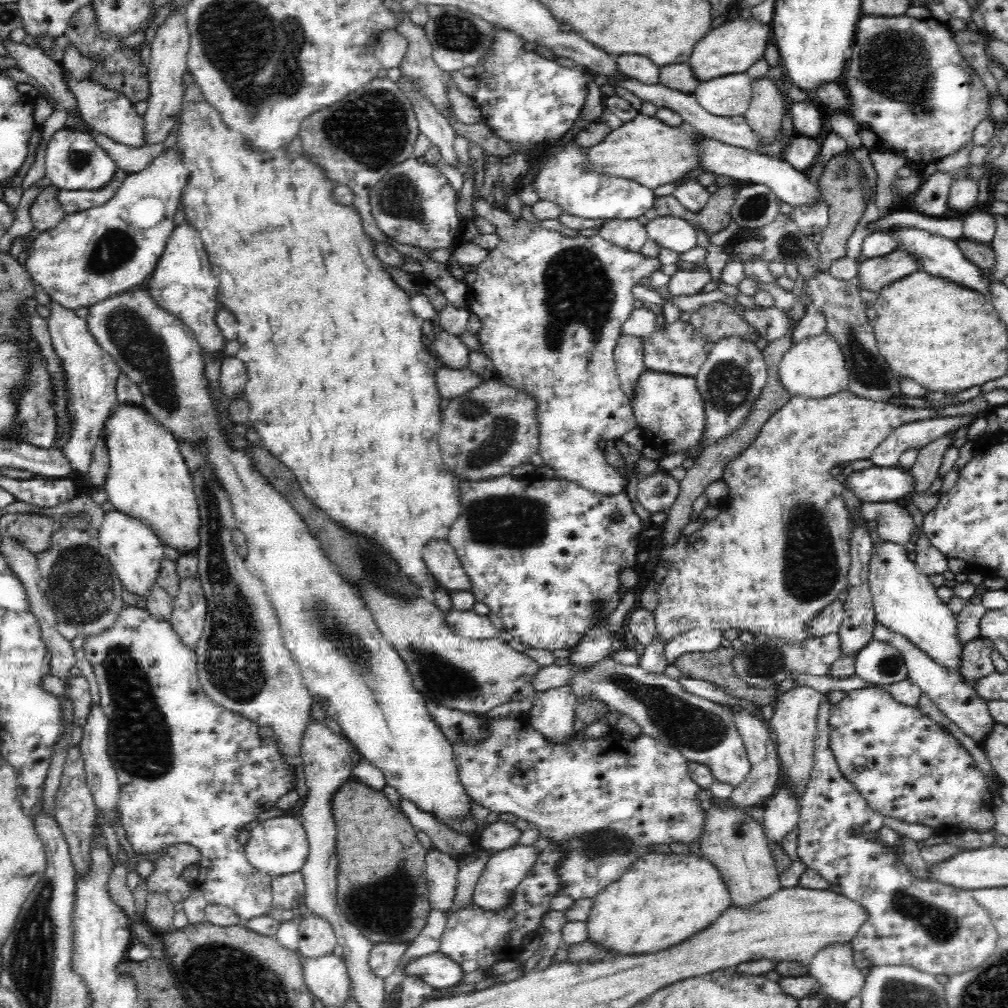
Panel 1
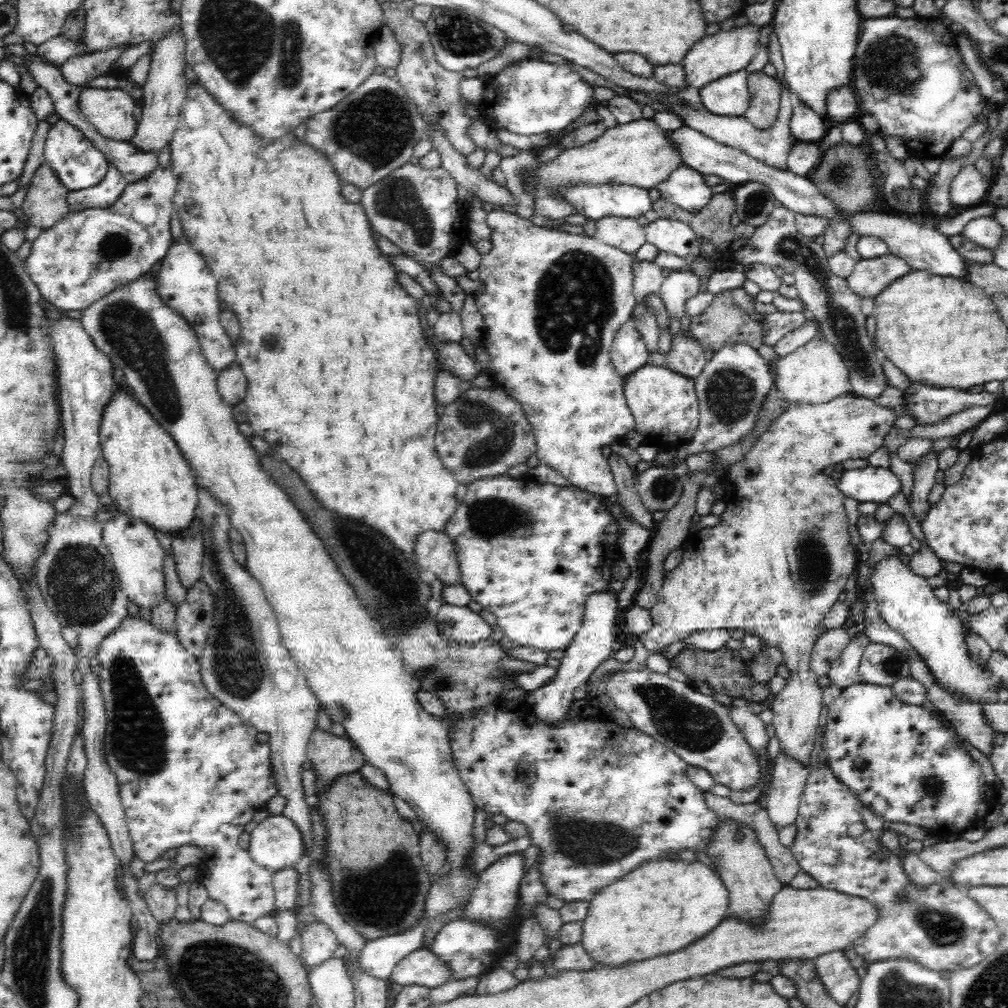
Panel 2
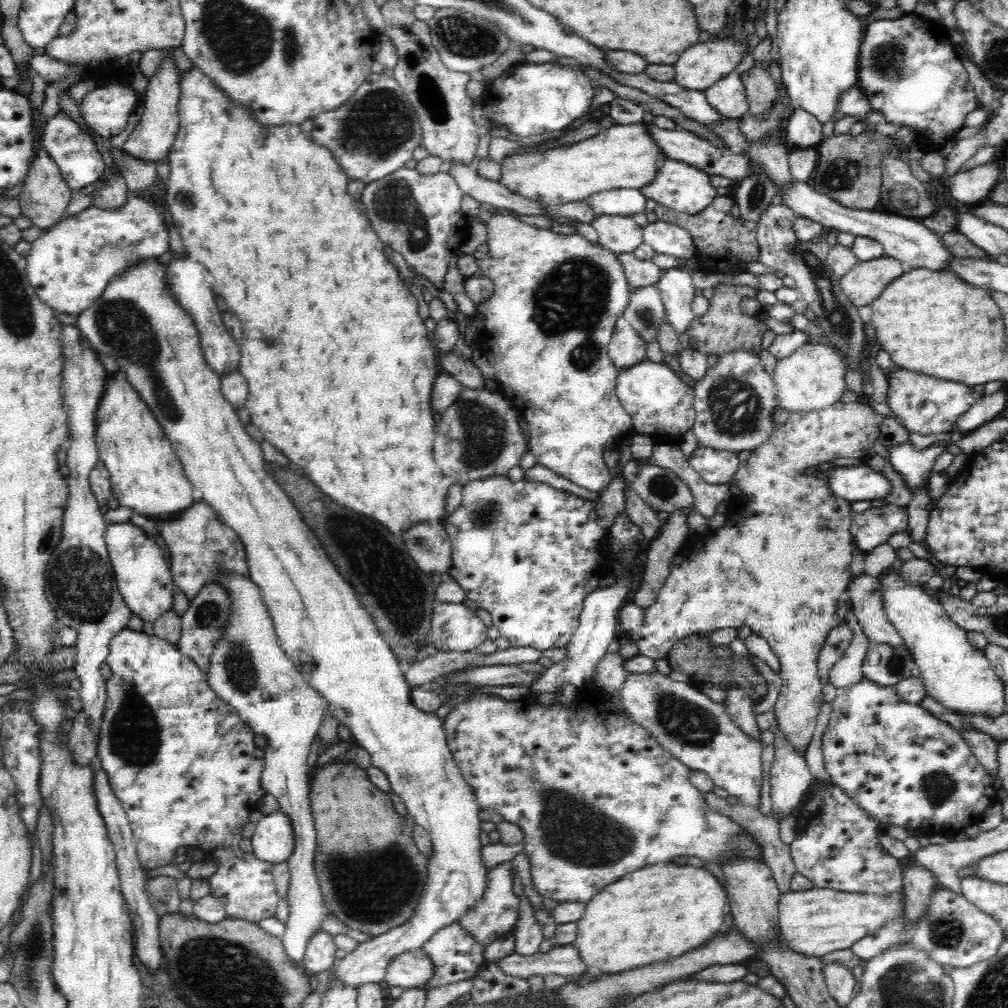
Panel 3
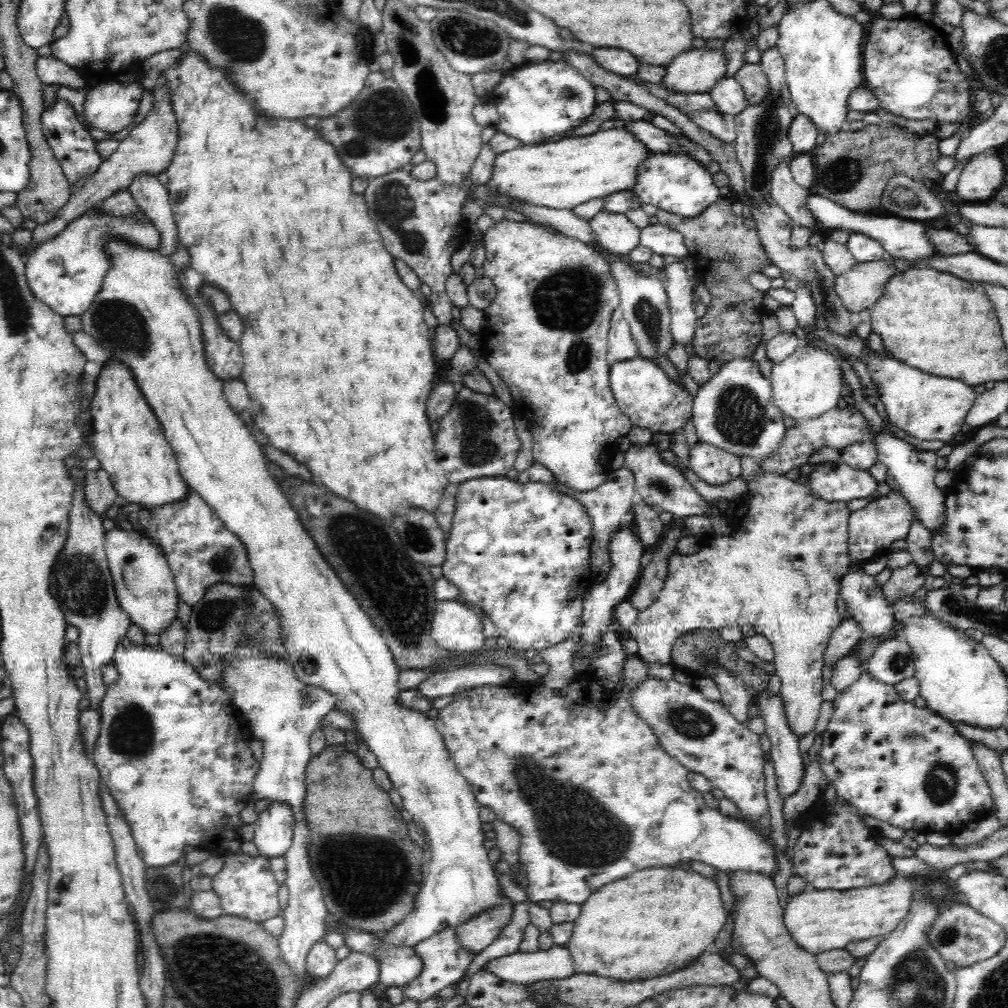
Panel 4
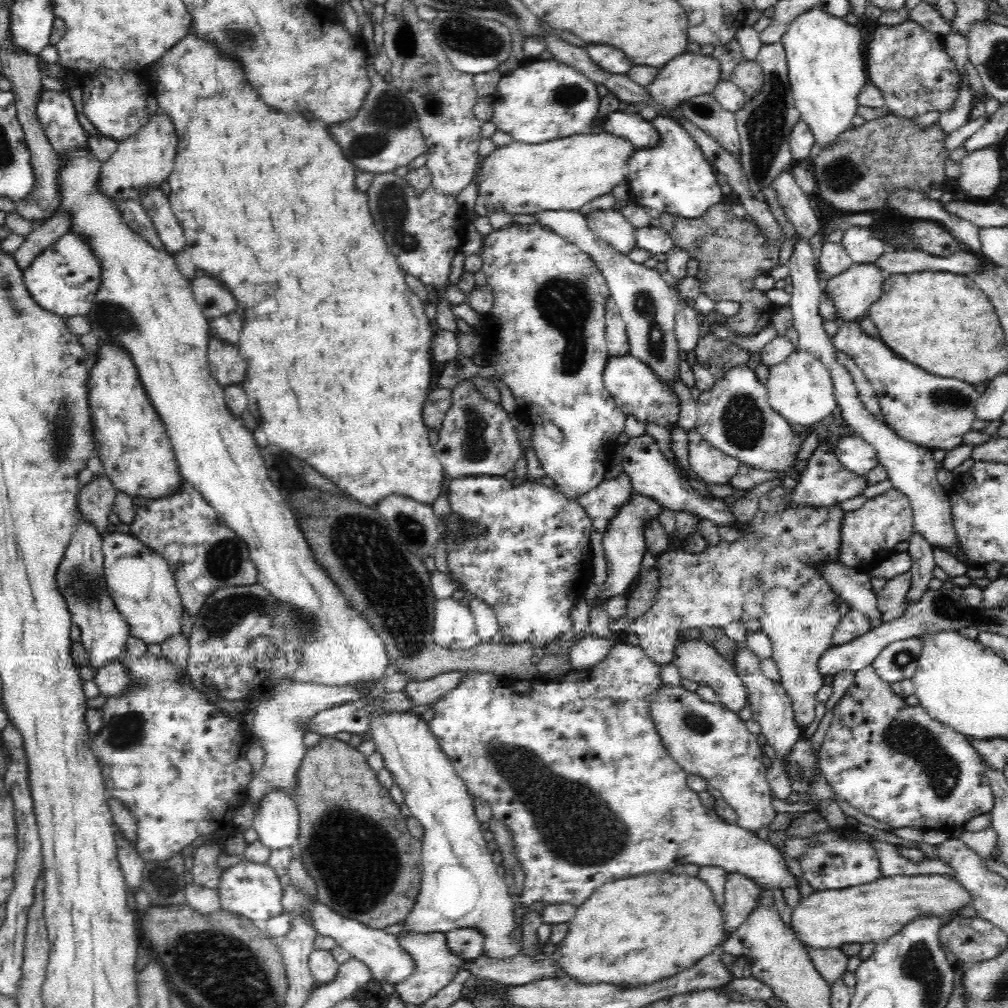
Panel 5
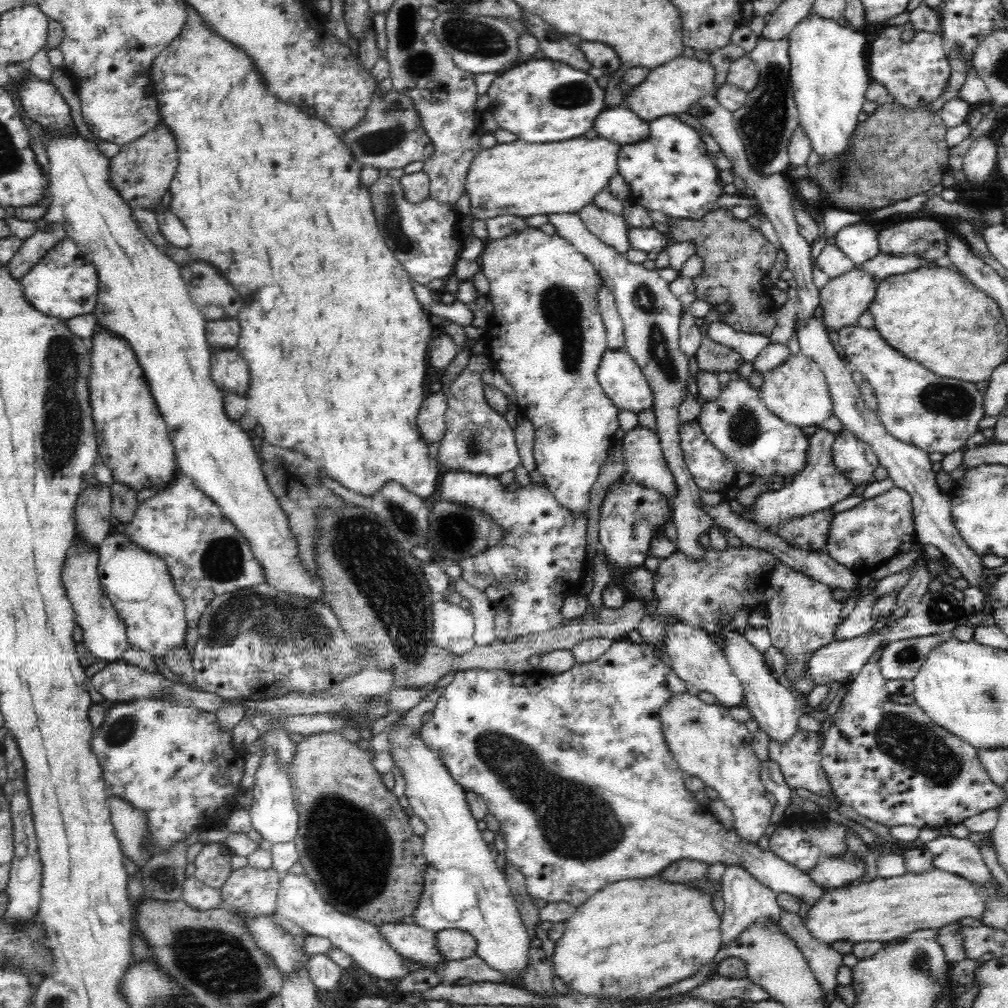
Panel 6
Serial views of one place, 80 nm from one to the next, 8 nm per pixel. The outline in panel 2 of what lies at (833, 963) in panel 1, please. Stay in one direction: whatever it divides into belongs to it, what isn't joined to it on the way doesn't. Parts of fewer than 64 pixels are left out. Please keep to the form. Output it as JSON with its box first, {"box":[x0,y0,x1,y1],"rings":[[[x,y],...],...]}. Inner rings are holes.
{"box":[813,952,860,1006],"rings":[[[830,952],[813,959],[819,979],[830,998],[846,1006],[846,1003],[859,990],[860,978],[844,953]]]}

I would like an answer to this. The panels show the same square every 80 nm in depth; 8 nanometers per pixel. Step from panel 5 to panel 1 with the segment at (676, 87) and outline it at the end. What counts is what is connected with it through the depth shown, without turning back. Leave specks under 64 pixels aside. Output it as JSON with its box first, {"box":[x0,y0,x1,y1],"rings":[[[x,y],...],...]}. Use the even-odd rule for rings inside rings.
{"box":[688,20,771,84],"rings":[[[734,20],[734,22],[722,24],[720,28],[708,31],[708,34],[696,42],[688,58],[688,65],[698,84],[718,77],[746,72],[754,62],[764,57],[770,31],[771,25],[762,24],[756,20]]]}

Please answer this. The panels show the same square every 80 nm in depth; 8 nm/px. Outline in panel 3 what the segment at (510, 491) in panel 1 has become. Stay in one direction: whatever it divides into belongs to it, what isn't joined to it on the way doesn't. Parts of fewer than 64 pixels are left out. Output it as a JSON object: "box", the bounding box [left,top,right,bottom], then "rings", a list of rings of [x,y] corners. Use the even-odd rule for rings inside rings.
{"box":[443,475,604,651],"rings":[[[506,475],[470,481],[462,486],[461,494],[460,505],[443,522],[450,539],[450,551],[452,551],[452,566],[448,568],[449,580],[456,581],[462,587],[466,603],[474,608],[483,608],[490,612],[493,625],[498,629],[500,636],[508,638],[511,647],[532,647],[541,651],[558,648],[558,646],[567,646],[579,625],[583,601],[598,586],[598,582],[600,582],[598,570],[603,568],[599,564],[604,560],[604,553],[602,553],[603,530],[600,529],[600,524],[596,521],[598,520],[598,513],[592,507],[592,501],[552,488],[549,484],[541,482],[524,482],[522,478],[517,481],[510,481]]]}

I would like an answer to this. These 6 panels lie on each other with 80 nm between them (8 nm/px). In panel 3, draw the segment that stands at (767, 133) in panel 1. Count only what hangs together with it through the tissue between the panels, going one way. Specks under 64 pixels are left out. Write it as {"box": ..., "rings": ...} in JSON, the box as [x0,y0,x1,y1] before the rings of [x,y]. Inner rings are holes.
{"box":[740,64,776,114],"rings":[[[755,64],[740,74],[740,81],[749,102],[749,114],[764,114],[762,110],[768,110],[776,100],[776,85],[767,70]]]}

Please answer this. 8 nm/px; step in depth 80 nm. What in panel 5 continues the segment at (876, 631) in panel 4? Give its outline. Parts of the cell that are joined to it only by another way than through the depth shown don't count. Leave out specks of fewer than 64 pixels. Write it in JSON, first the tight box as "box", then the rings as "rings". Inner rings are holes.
{"box":[815,561,880,627],"rings":[[[817,561],[815,568],[836,596],[844,599],[844,608],[864,612],[872,627],[880,625],[880,612],[876,609],[876,596],[870,588],[868,571],[858,572],[855,568],[831,561]]]}

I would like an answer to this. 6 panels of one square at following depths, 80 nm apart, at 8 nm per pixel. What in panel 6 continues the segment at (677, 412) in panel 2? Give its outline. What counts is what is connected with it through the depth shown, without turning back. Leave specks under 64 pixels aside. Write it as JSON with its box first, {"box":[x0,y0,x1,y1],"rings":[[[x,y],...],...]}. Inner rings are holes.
{"box":[596,348,655,413],"rings":[[[623,348],[607,350],[596,368],[596,379],[617,408],[635,413],[654,409],[655,394],[646,376]]]}

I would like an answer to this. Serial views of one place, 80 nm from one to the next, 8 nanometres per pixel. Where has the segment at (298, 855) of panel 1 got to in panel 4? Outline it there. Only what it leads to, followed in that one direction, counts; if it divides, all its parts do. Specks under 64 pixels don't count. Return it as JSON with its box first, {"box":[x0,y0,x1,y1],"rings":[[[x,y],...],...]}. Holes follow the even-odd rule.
{"box":[254,801,296,857],"rings":[[[273,801],[266,810],[258,814],[254,824],[254,843],[262,857],[280,857],[292,846],[296,817],[289,805]]]}

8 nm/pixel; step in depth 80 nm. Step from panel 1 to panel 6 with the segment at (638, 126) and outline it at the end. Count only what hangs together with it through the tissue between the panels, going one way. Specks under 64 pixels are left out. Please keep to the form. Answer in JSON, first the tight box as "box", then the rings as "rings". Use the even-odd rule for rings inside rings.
{"box":[464,136,622,220],"rings":[[[582,136],[546,144],[530,144],[525,140],[517,139],[510,143],[497,143],[491,148],[481,148],[472,159],[467,181],[464,182],[464,194],[470,201],[470,215],[473,220],[486,220],[506,215],[525,219],[536,214],[576,213],[588,202],[592,202],[602,188],[607,187],[612,174],[619,172],[618,150],[620,148],[622,145],[598,136],[590,140]]]}

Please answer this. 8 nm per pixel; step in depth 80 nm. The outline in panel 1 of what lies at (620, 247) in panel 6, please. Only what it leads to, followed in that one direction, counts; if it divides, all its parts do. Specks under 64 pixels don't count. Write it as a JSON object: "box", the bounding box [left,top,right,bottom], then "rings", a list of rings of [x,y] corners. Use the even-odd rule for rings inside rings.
{"box":[598,219,647,253],"rings":[[[604,219],[598,234],[616,246],[637,253],[647,241],[645,226],[638,223],[638,219]]]}

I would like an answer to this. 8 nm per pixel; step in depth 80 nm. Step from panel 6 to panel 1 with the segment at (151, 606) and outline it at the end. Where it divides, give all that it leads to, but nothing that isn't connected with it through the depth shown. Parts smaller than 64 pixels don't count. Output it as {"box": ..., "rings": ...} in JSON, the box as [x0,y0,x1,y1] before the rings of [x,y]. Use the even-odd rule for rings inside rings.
{"box":[99,509,164,603],"rings":[[[115,509],[105,513],[99,528],[99,539],[116,571],[116,576],[121,580],[123,590],[134,594],[138,601],[144,603],[148,600],[151,588],[157,584],[160,561],[164,558],[163,545],[157,534],[137,518]]]}

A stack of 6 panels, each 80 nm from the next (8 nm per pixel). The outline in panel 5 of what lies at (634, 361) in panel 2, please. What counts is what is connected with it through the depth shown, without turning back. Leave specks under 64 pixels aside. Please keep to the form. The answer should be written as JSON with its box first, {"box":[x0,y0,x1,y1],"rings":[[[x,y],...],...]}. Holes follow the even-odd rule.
{"box":[605,294,630,357],"rings":[[[610,294],[606,298],[605,340],[610,357],[629,355],[630,346],[627,340],[625,323],[621,320],[615,301]]]}

